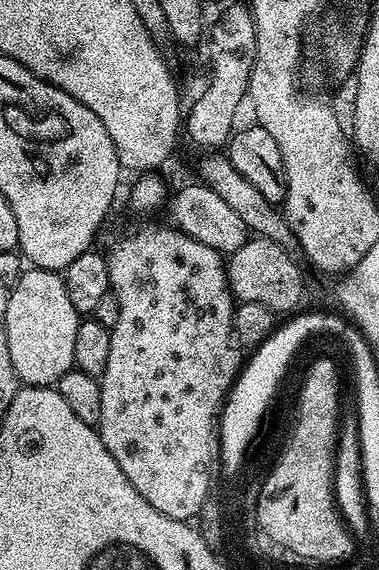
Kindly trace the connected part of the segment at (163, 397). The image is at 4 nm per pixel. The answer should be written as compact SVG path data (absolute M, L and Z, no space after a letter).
M164 225L164 227L143 227L140 231L135 231L132 235L127 235L124 239L119 239L112 245L111 251L106 252L107 264L109 265L109 281L111 282L110 294L117 297L119 308L117 309L117 325L111 328L111 340L109 341L109 361L105 364L105 373L99 379L99 388L101 389L101 421L97 428L101 441L105 445L105 449L109 449L109 453L113 457L113 461L117 461L117 465L121 469L121 473L125 473L125 477L129 477L129 481L133 485L133 489L137 489L137 493L141 493L141 497L145 497L145 501L149 501L149 505L153 505L153 509L157 509L157 513L165 513L165 517L173 517L174 519L184 520L192 517L193 514L199 514L202 505L205 503L205 497L212 490L211 487L211 466L217 463L217 452L219 449L219 421L223 414L223 404L227 401L232 387L235 385L237 376L241 371L241 359L239 363L240 348L233 342L233 320L235 317L236 300L231 294L231 286L227 283L227 269L225 266L224 256L219 252L209 249L209 245L201 245L201 241L195 241L193 237L189 237L185 232L180 231L177 227Z

